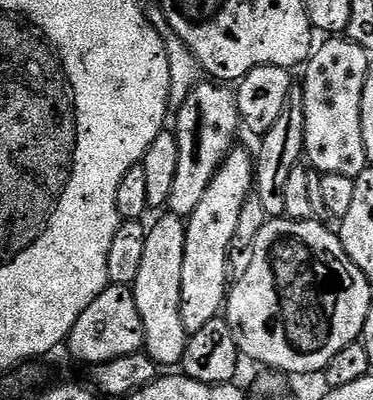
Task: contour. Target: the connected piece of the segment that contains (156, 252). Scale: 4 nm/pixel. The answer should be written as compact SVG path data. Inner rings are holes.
M168 213L162 214L162 219L157 219L147 230L147 245L143 249L143 261L139 265L139 277L135 277L132 283L133 296L135 297L135 305L139 305L139 317L143 317L143 333L145 334L145 345L143 348L144 354L150 355L156 361L158 368L173 369L173 367L182 362L185 358L185 350L189 344L190 332L186 331L183 325L183 317L181 316L181 290L183 289L183 253L185 252L185 228L187 226L186 220L179 218L177 215L170 215Z

